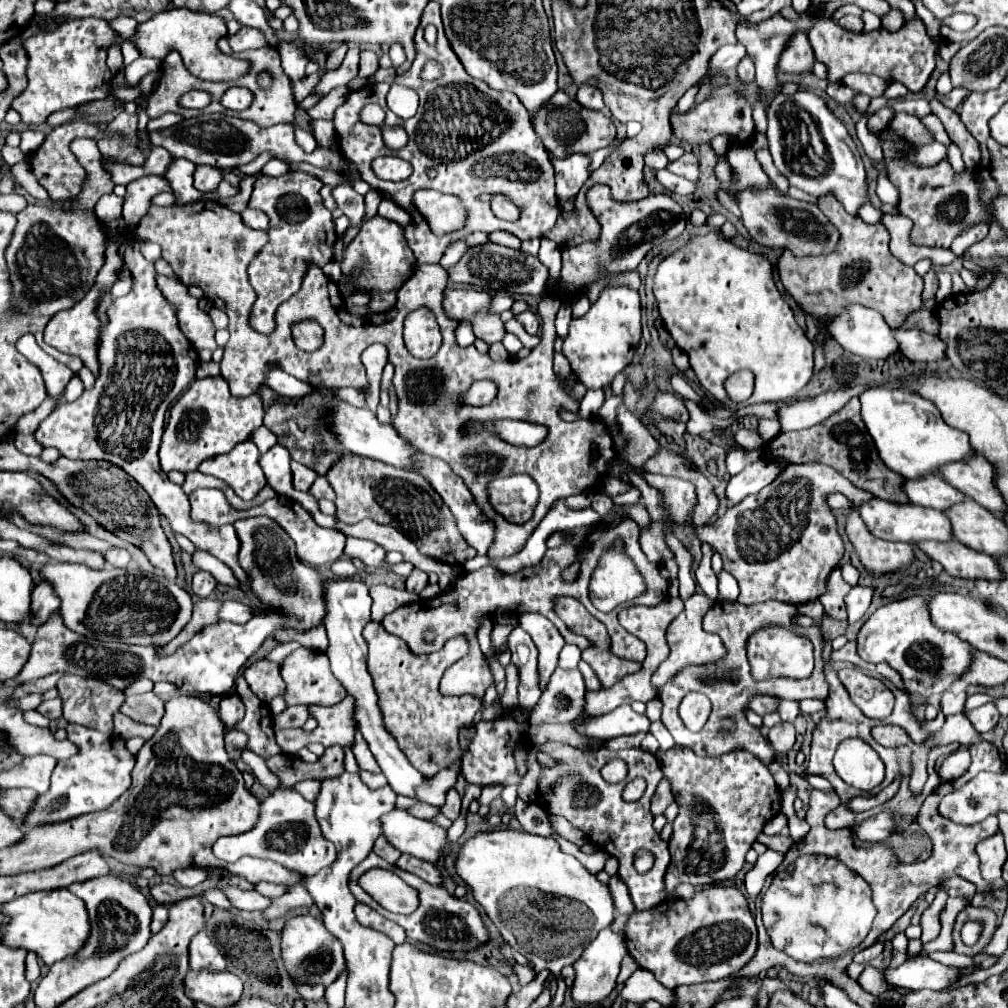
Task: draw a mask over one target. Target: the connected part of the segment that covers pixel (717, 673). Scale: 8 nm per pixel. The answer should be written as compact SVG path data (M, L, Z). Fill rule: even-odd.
M719 600L707 612L707 616L703 618L702 627L707 632L719 634L719 638L723 640L725 650L727 650L725 656L715 664L685 667L659 690L659 700L663 702L661 722L665 724L665 728L671 732L671 736L675 738L675 742L679 746L691 748L697 756L719 756L719 754L725 754L729 750L745 748L745 750L751 750L765 764L775 762L773 746L761 736L761 732L755 726L751 726L747 722L747 718L743 714L743 710L747 708L747 700L755 694L769 694L769 696L779 696L779 698L819 698L819 700L823 700L823 696L827 696L827 682L825 682L823 660L821 660L821 634L815 626L801 628L801 626L793 624L791 618L795 614L797 614L797 608L793 604L785 604L785 602L777 602L777 600L769 600L750 606L742 605L737 601ZM765 626L783 626L783 628L793 630L795 634L807 636L811 640L814 646L815 666L809 678L795 680L795 678L783 678L781 676L781 678L767 678L763 682L753 680L749 660L747 660L747 640L753 632ZM691 690L703 692L713 702L711 716L699 734L689 732L685 728L685 724L681 722L681 718L677 716L677 708L679 708L681 698ZM721 728L725 730L723 734L721 734Z

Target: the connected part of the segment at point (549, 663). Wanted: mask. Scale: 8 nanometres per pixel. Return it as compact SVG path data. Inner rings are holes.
M521 614L519 626L533 638L533 642L539 650L539 674L541 674L541 684L545 690L551 674L557 668L559 652L565 646L565 640L555 630L555 626L539 614Z

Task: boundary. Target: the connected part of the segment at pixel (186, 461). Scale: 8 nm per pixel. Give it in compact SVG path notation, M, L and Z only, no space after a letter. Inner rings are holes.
M223 376L195 380L191 388L171 408L169 422L165 424L163 442L159 448L161 468L165 472L197 470L199 462L215 454L223 454L243 440L249 440L251 434L263 424L263 414L265 408L259 392L247 398L235 398L231 396Z

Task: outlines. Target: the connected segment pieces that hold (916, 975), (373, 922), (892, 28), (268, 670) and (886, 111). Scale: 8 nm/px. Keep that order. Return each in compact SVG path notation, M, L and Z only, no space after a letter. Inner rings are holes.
M915 958L903 962L895 970L883 970L881 974L889 986L901 986L909 990L945 990L959 982L961 968L945 966L931 958Z
M357 904L357 920L367 926L367 928L373 928L373 930L379 930L383 934L387 934L389 938L393 938L395 944L403 944L405 942L405 930L401 926L397 926L395 922L383 918L379 912L375 912L373 908L369 908L367 904ZM361 908L361 910L359 910Z
M891 10L881 20L883 20L883 26L887 28L887 32L897 32L903 26L903 14L899 10Z
M257 660L245 670L245 680L249 682L251 690L263 700L269 702L277 694L285 694L285 682L279 674L279 664L269 660Z
M889 106L881 108L881 110L879 110L879 112L875 112L875 114L869 114L869 116L867 116L867 124L869 124L869 130L881 130L881 128L889 126L891 114L893 114L893 110L891 110Z

